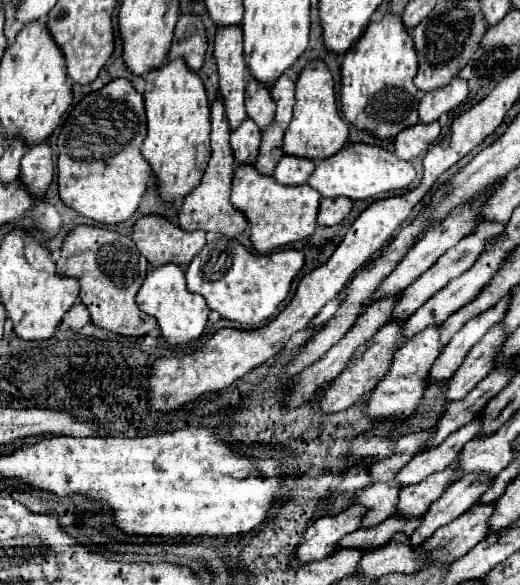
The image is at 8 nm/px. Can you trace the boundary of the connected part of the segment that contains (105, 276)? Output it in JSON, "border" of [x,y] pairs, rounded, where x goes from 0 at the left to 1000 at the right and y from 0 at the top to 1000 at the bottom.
{"border":[[[148,386],[125,403],[110,448],[113,472],[152,479],[152,513],[167,523],[175,550],[229,574],[279,574],[302,557],[298,544],[275,537],[260,520],[260,503],[283,465],[287,448],[267,434],[248,403],[175,386]]]}

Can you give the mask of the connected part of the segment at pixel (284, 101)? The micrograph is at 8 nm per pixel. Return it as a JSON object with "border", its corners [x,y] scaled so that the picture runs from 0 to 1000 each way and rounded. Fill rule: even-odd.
{"border":[[[540,130],[533,144],[521,150],[521,164],[533,178],[529,205],[540,215],[552,215],[563,198],[563,178],[567,178],[567,140],[560,130]]]}

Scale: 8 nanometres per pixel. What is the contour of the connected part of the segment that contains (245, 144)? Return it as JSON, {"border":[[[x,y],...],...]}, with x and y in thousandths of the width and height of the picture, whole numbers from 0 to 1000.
{"border":[[[471,205],[448,229],[444,229],[444,256],[456,280],[490,280],[498,263],[502,222],[487,205]]]}

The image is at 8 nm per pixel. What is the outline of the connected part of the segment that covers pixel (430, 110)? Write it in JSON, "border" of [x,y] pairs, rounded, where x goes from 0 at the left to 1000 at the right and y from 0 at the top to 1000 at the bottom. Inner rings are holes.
{"border":[[[871,133],[871,140],[856,150],[821,157],[813,171],[806,174],[806,209],[837,209],[848,202],[848,195],[867,191],[883,178],[894,174],[902,154],[898,140],[887,133]]]}

